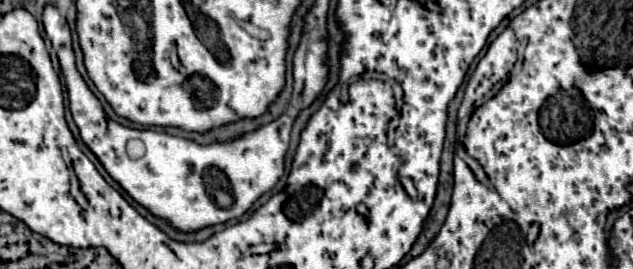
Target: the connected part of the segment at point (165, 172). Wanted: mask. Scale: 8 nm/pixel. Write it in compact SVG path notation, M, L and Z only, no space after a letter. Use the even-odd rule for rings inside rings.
M44 24L44 30L58 54L68 88L70 112L84 144L138 204L148 208L154 216L168 220L176 230L194 232L204 226L240 218L264 192L272 190L284 174L284 156L290 142L290 128L294 124L292 114L280 114L276 120L262 124L252 132L206 146L158 130L122 126L108 120L102 102L78 72L68 24ZM138 147L141 153L146 151L142 158L137 157Z

